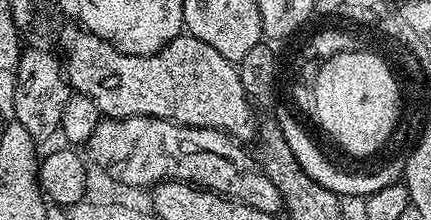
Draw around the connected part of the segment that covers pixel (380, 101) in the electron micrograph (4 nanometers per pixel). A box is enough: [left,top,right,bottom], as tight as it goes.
[316,50,398,156]

